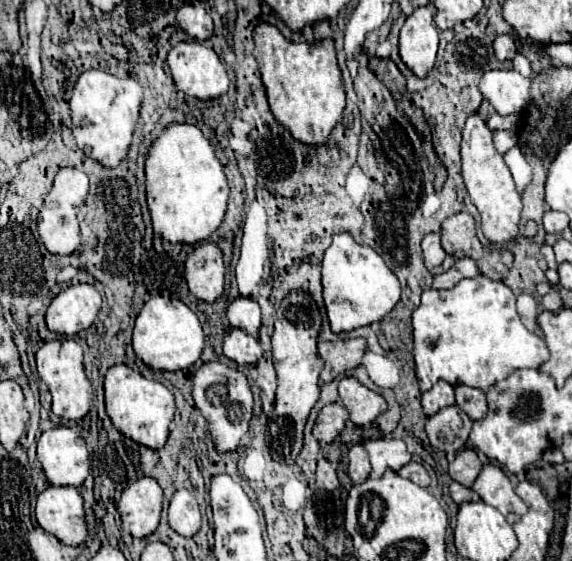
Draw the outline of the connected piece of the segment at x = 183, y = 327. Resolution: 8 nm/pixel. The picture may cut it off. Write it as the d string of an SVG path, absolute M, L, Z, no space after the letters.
M153 296L145 306L141 308L137 320L135 320L135 330L133 330L133 350L135 354L153 370L185 370L193 366L205 346L205 336L201 330L201 324L197 316L177 300L165 300L161 296Z

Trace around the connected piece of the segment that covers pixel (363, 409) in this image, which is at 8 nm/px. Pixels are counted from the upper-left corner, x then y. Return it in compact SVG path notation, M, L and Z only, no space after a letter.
M351 376L341 378L339 382L339 398L349 412L349 418L357 426L371 424L379 414L387 410L387 402L381 394L369 390L361 382Z

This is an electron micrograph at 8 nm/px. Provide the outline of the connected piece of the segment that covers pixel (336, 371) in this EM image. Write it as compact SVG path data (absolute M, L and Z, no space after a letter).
M365 338L337 340L337 342L319 342L319 354L325 360L325 368L321 372L323 382L331 382L333 378L357 368L367 350Z

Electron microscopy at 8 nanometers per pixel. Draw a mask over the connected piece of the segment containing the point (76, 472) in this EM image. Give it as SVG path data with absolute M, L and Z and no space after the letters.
M65 426L41 434L37 442L37 458L51 486L79 488L91 470L85 440L77 430Z

